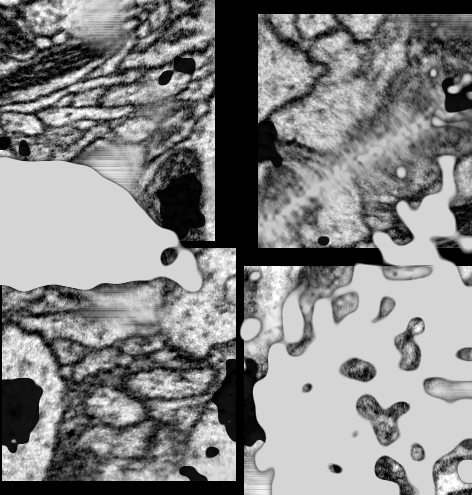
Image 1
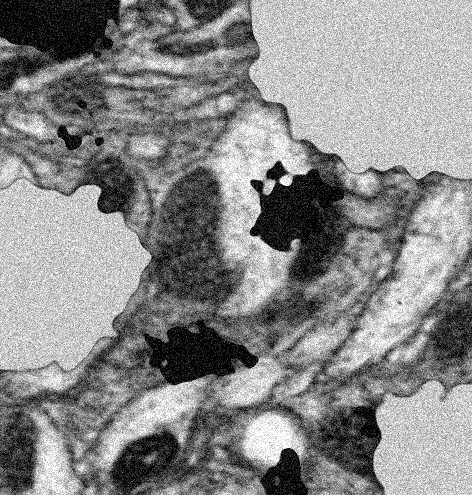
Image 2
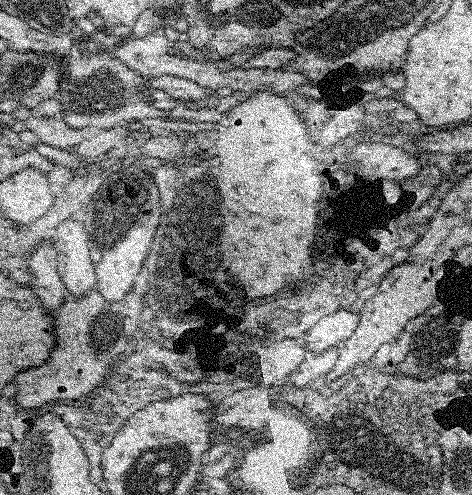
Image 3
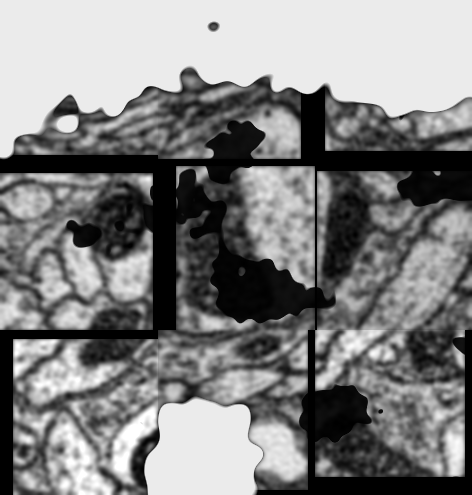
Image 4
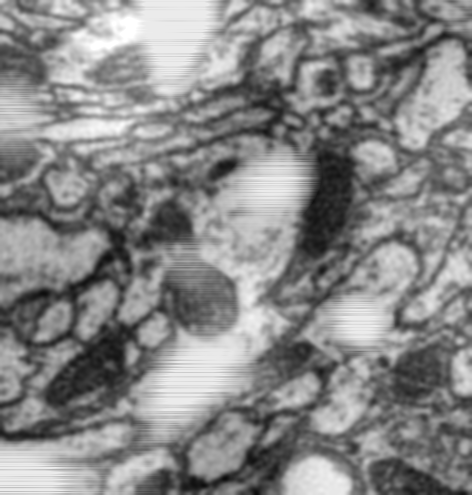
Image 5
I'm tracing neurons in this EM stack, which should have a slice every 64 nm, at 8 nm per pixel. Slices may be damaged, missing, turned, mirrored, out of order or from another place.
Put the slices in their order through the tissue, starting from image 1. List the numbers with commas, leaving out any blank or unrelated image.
1, 2, 3, 4, 5

